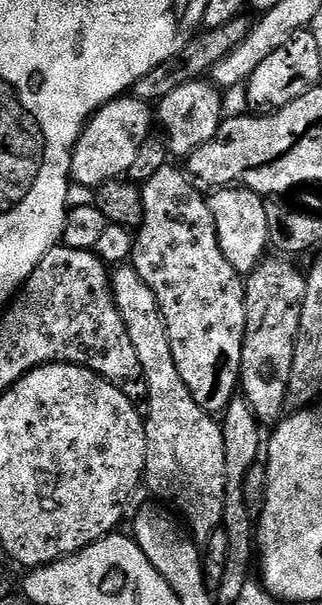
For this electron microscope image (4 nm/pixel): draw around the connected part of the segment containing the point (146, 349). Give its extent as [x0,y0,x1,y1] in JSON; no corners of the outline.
[111,266,225,541]

